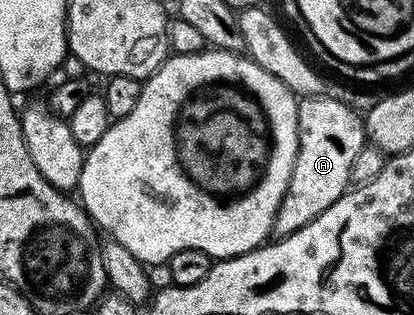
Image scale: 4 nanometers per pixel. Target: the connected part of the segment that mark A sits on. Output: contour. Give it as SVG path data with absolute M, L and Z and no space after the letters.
M306 96L298 103L298 154L290 182L286 186L286 194L282 198L282 206L278 206L278 214L274 218L272 230L277 237L294 234L294 230L314 222L314 218L318 218L322 210L330 210L330 206L334 206L334 202L338 202L338 198L349 191L354 158L358 158L358 150L366 146L364 122L361 113L358 114L350 105L335 100L334 96Z

